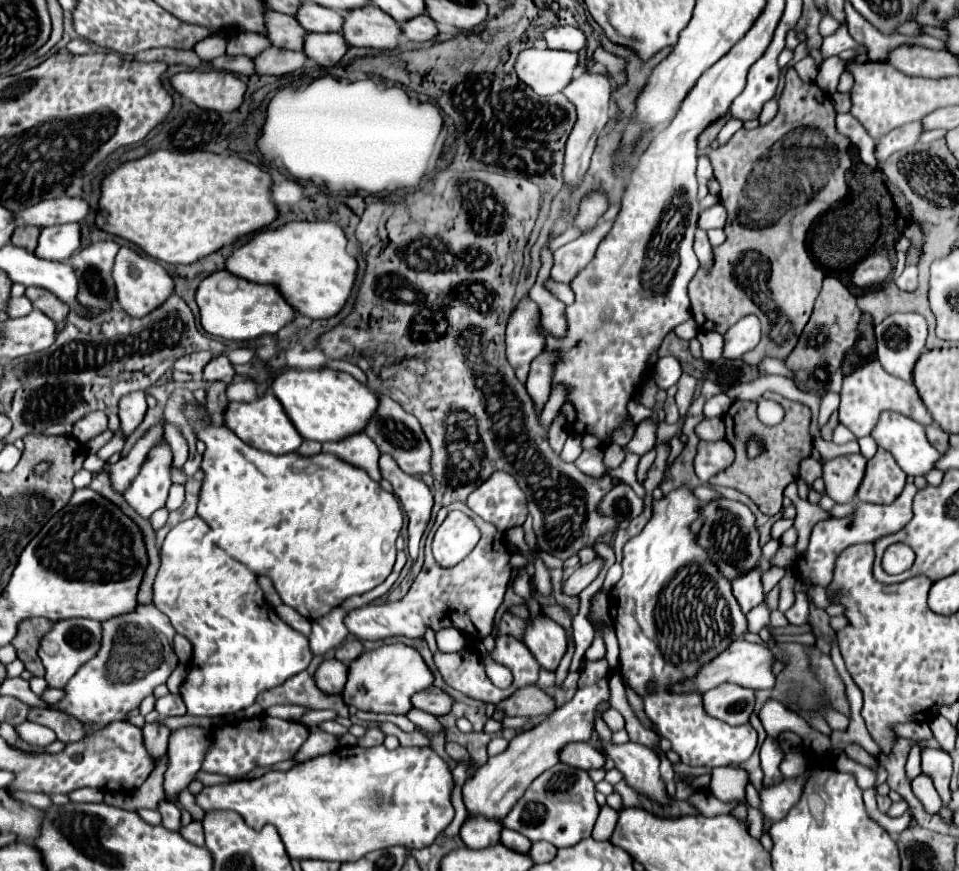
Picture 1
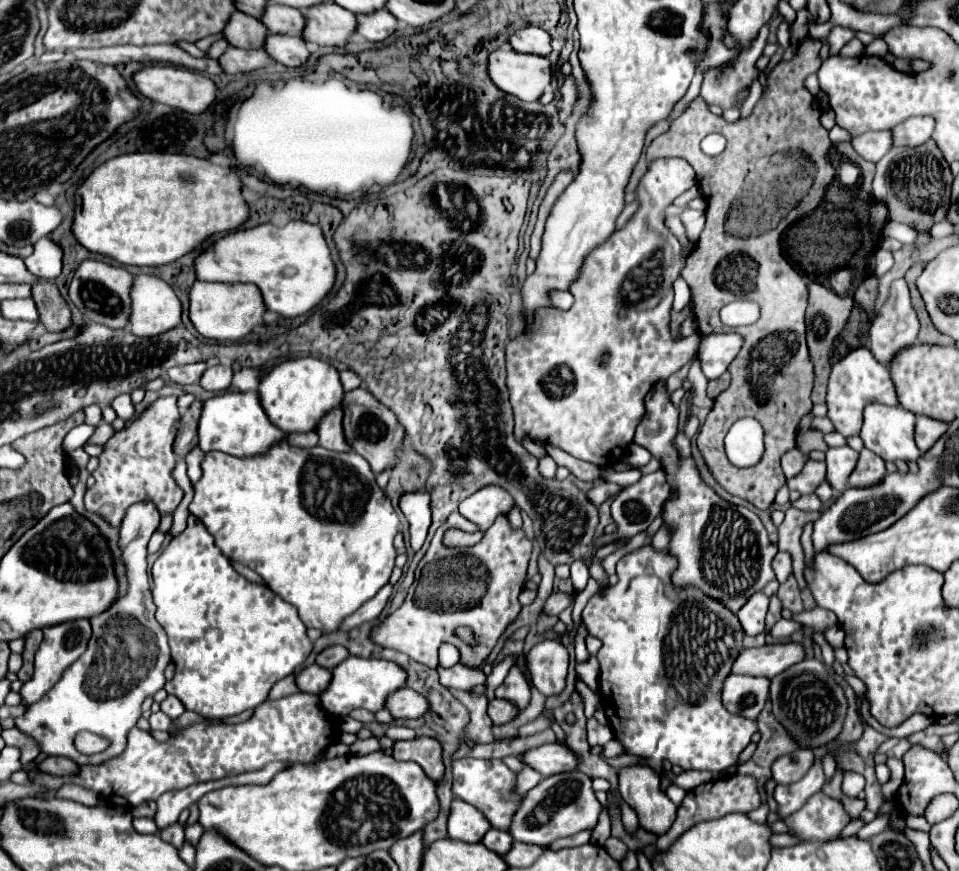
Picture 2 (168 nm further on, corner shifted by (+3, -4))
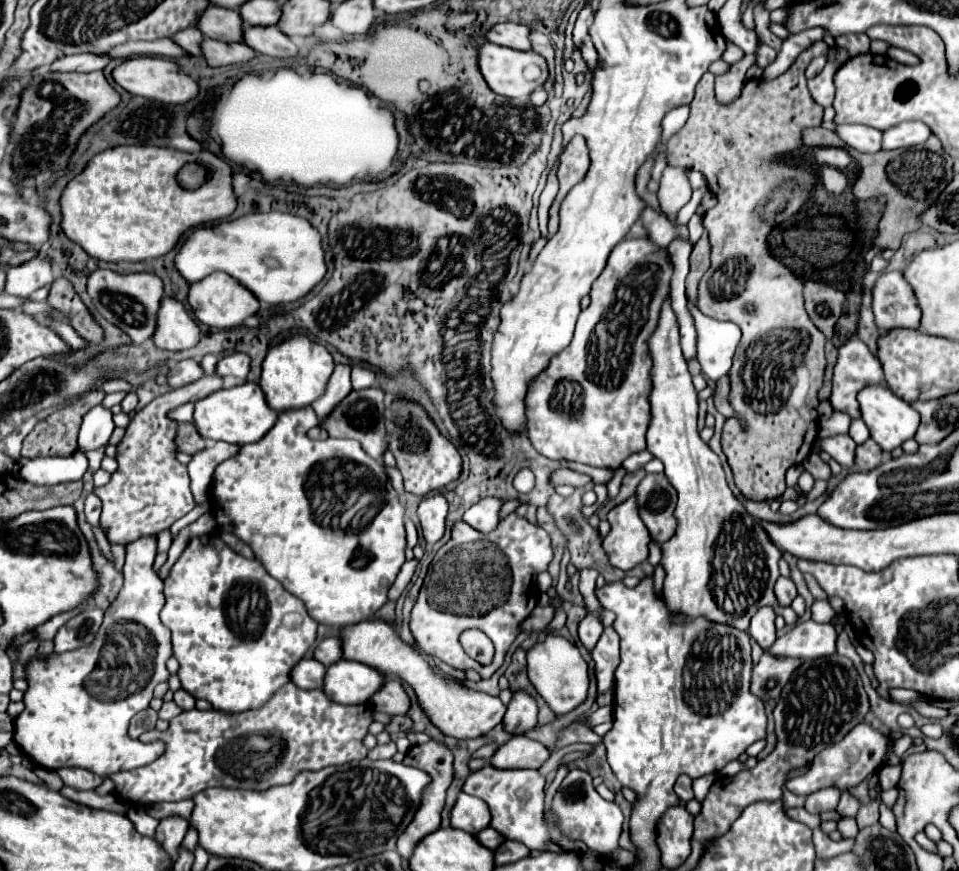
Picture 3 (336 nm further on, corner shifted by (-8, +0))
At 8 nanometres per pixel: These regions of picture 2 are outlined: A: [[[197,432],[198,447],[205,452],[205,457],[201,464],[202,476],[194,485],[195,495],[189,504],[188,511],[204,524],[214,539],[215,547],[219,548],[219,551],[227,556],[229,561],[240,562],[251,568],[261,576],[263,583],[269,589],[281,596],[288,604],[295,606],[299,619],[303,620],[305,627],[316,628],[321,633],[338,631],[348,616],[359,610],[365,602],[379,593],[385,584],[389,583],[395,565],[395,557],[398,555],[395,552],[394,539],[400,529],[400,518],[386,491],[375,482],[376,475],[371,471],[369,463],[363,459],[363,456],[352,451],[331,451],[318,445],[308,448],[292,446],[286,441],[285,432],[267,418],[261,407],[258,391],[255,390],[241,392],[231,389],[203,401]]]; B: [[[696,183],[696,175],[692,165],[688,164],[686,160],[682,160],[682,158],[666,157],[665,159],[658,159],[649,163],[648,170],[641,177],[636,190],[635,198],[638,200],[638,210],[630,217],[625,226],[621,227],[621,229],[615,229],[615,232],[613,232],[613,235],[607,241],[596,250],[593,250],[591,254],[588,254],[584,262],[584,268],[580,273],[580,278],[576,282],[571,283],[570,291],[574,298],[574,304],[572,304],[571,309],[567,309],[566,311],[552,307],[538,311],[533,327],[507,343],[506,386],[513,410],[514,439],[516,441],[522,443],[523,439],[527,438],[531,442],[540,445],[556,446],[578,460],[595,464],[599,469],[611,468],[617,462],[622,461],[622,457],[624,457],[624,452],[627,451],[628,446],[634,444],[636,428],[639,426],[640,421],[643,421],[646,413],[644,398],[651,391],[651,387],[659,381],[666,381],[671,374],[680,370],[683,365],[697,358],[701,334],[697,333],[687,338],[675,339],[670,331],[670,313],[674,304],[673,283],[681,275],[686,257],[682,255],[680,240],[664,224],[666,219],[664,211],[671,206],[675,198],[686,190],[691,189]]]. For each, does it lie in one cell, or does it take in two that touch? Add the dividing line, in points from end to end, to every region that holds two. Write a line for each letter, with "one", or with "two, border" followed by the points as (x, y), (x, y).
A: two, border (285, 440), (273, 443), (257, 455), (237, 456), (219, 450), (205, 453)
B: one

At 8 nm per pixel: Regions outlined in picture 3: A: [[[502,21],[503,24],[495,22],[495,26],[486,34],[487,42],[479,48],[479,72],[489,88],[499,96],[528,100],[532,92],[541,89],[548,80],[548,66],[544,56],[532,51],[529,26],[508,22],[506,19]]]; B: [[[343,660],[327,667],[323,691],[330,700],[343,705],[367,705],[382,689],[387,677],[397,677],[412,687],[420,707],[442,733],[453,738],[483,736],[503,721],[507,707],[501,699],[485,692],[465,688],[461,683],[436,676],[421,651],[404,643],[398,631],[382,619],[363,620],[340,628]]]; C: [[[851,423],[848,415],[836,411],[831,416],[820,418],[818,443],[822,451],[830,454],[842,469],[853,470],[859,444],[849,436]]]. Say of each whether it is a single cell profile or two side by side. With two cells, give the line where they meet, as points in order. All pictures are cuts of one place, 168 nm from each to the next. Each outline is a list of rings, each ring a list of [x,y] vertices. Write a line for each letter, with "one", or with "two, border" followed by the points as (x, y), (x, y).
A: two, border (487, 41), (494, 41), (514, 49), (531, 51)
B: two, border (343, 659), (356, 659), (371, 664), (386, 677)
C: two, border (848, 435), (838, 434), (819, 439)

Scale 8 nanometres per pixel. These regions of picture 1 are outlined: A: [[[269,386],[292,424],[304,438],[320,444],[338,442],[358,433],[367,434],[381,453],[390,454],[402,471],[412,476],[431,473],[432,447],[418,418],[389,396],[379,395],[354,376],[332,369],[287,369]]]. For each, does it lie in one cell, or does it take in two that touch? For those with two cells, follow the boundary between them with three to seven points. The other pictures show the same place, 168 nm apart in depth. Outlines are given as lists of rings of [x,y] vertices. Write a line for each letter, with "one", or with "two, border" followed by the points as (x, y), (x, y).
A: two, border (379, 395), (377, 410), (367, 423), (365, 432)

